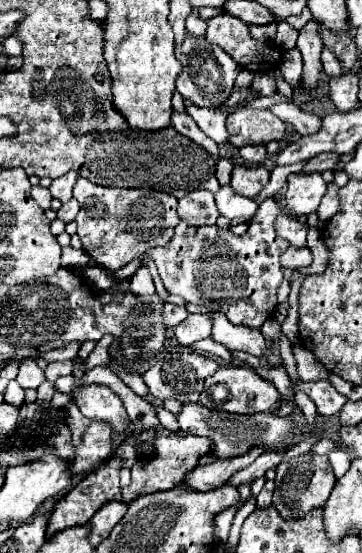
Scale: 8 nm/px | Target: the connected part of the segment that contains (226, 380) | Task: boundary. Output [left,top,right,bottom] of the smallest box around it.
[200,365,280,415]

